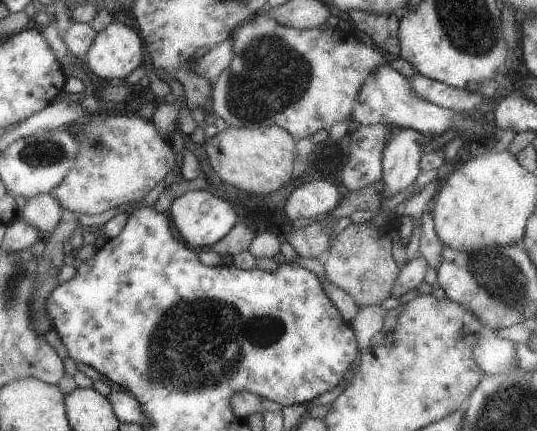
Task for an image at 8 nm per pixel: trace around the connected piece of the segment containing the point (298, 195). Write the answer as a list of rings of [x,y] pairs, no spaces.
[[[324,180],[310,181],[295,187],[285,199],[282,211],[290,221],[305,217],[318,219],[338,203],[338,189]]]

